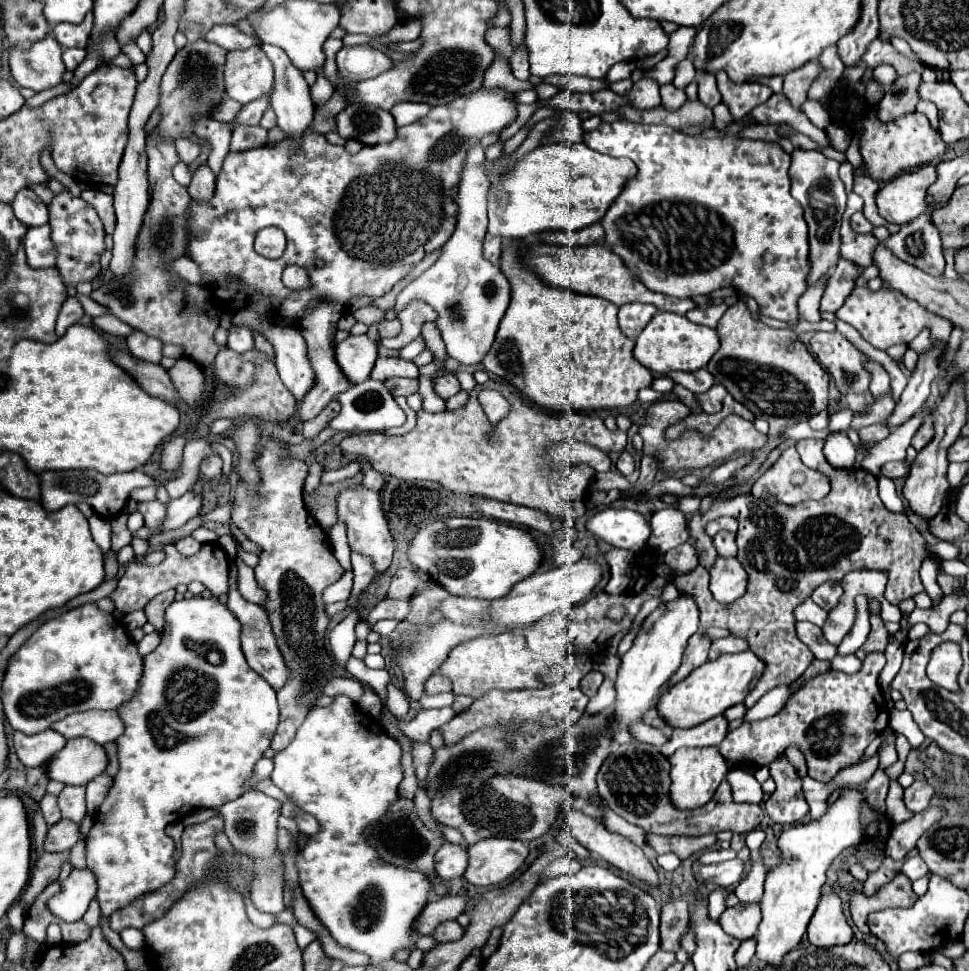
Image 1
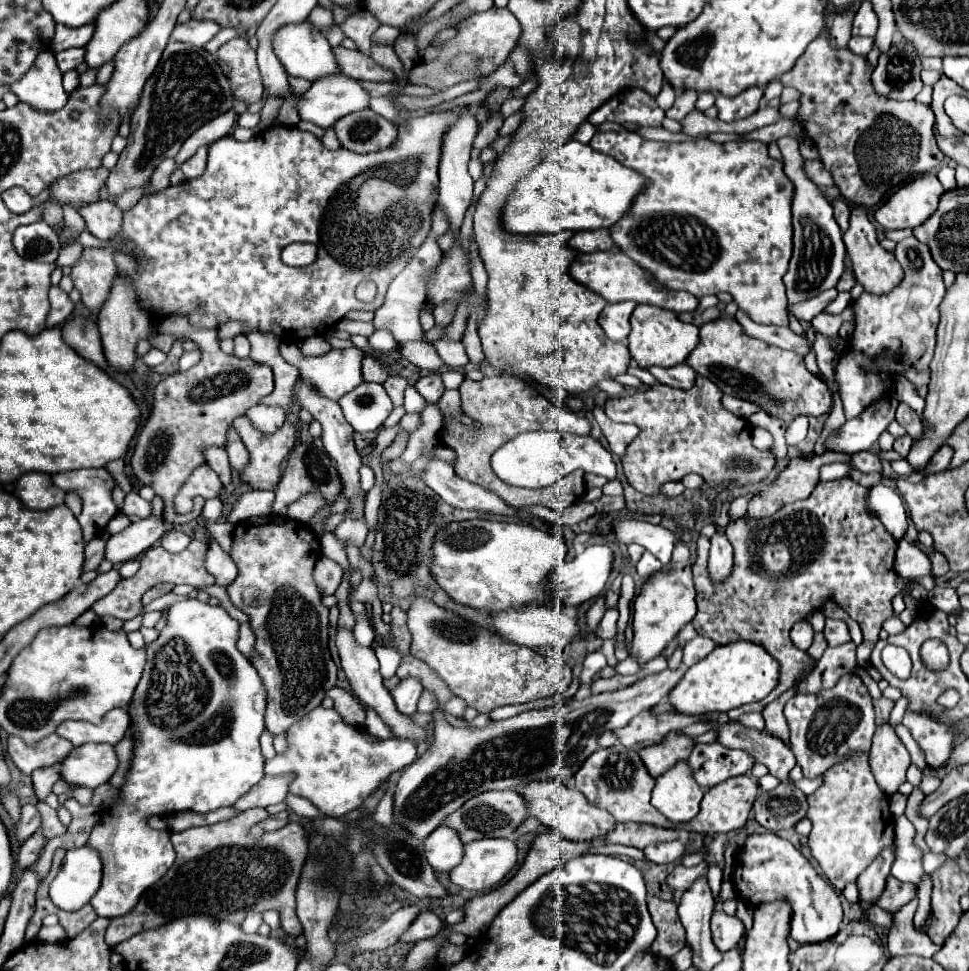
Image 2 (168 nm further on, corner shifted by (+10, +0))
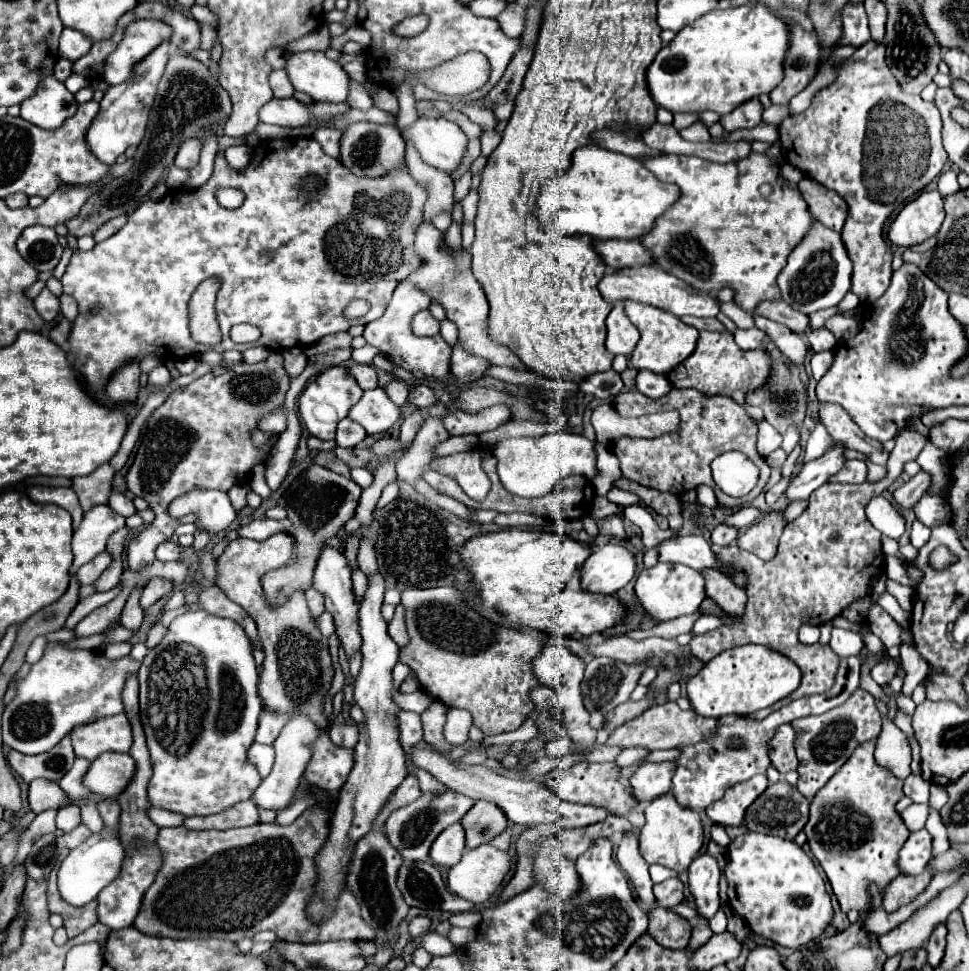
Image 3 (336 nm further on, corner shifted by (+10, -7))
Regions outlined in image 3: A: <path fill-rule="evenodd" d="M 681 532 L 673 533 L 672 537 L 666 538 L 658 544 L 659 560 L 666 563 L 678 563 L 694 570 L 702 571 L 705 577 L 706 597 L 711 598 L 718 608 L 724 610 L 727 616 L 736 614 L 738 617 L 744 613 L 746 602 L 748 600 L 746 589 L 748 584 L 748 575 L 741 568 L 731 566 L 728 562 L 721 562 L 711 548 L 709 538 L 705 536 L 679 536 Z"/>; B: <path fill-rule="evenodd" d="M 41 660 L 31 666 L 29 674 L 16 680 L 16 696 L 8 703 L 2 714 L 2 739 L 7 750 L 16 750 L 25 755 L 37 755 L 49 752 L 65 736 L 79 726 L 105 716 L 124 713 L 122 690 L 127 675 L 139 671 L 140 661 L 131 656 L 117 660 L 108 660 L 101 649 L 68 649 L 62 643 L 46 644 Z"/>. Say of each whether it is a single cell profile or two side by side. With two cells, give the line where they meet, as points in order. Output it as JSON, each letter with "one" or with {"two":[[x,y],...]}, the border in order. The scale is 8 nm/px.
{"A":{"two":[[702,571],[706,568],[714,569],[728,577],[745,591]]},"B":"one"}

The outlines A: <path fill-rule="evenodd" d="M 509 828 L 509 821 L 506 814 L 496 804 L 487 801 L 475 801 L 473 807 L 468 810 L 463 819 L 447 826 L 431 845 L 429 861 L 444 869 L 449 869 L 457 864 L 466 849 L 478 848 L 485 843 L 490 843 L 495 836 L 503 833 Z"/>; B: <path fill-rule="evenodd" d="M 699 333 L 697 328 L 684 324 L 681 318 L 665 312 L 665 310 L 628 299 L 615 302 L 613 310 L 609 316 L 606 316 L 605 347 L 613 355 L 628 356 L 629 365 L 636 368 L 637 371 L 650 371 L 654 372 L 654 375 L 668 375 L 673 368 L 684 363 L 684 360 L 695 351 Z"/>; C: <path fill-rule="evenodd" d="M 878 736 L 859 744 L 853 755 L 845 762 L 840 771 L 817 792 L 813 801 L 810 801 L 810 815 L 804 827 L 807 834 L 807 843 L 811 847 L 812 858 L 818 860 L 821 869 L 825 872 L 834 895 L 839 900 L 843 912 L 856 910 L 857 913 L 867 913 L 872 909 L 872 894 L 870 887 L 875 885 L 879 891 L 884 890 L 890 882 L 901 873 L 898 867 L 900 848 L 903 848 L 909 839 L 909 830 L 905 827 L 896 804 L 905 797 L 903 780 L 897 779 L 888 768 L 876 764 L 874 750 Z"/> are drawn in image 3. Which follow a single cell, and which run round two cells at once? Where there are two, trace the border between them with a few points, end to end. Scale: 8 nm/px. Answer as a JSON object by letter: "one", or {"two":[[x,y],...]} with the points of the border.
{"A":{"two":[[460,821],[465,835],[466,848]]},"B":{"two":[[623,301],[624,313],[639,332],[639,339],[629,357]]},"C":"one"}

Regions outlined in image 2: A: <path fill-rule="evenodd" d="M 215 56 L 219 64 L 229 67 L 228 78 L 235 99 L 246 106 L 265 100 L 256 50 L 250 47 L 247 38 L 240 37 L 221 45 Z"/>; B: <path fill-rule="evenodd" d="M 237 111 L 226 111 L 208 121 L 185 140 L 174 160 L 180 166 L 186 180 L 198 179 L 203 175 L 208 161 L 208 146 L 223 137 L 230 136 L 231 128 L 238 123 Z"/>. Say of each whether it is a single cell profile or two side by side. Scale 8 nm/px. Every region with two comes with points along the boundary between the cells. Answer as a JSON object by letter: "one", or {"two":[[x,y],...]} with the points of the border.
{"A":"one","B":{"two":[[207,146],[202,145],[179,165]]}}

